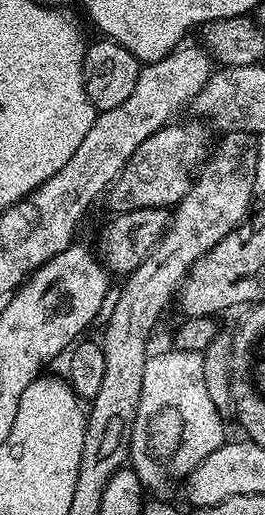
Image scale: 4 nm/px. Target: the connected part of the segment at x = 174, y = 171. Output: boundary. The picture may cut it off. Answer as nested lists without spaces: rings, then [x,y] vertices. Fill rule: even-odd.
[[[195,121],[185,126],[164,126],[154,132],[154,136],[138,144],[134,156],[126,160],[126,168],[122,168],[119,178],[114,179],[106,191],[108,206],[113,215],[134,212],[138,208],[174,208],[183,200],[186,192],[190,192],[200,167],[208,161],[210,153],[209,127],[203,121]]]

